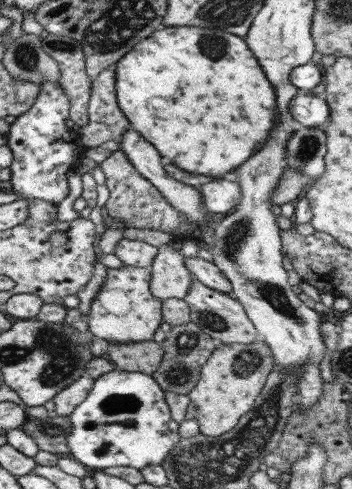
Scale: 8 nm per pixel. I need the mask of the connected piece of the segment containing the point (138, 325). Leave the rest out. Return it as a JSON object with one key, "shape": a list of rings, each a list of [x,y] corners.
{"shape":[[[122,265],[119,268],[107,269],[105,281],[89,309],[88,331],[94,337],[107,343],[137,343],[149,341],[162,323],[161,303],[150,293],[150,266],[140,268]]]}

